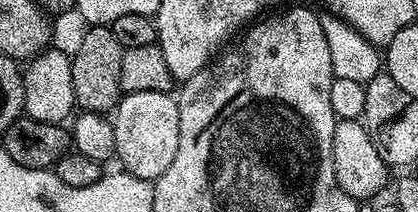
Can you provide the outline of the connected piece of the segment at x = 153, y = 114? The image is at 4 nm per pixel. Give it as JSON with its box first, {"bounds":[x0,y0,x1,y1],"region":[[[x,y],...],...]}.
{"bounds":[111,91,182,183],"region":[[[134,91],[124,93],[117,101],[111,123],[116,144],[115,160],[120,161],[119,168],[123,172],[155,183],[166,171],[166,167],[174,163],[174,154],[178,151],[178,135],[182,130],[178,101],[172,96],[171,92]]]}

